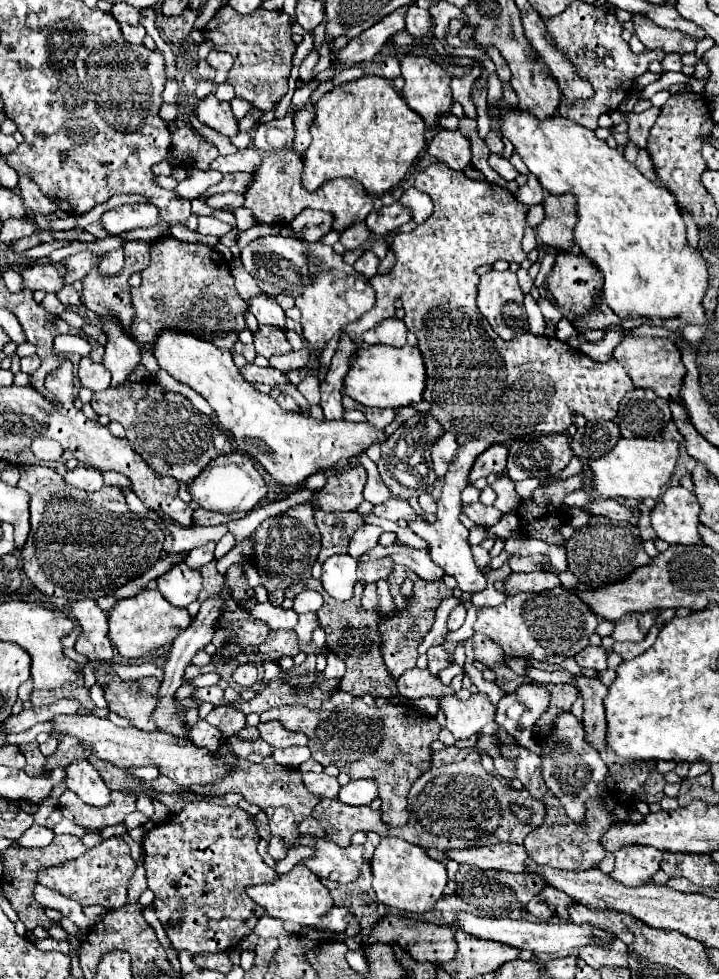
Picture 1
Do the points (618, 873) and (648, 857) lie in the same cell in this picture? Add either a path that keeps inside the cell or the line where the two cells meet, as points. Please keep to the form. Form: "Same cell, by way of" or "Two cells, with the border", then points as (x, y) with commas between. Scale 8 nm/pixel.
Same cell, by way of (620, 874)

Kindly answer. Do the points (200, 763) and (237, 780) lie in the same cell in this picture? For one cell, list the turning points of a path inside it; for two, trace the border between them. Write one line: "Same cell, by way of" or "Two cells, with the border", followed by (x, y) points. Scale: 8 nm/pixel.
Two cells, with the border (160, 775), (168, 776), (175, 784), (182, 787), (194, 787), (213, 783), (229, 771), (226, 763), (215, 760), (215, 754)

